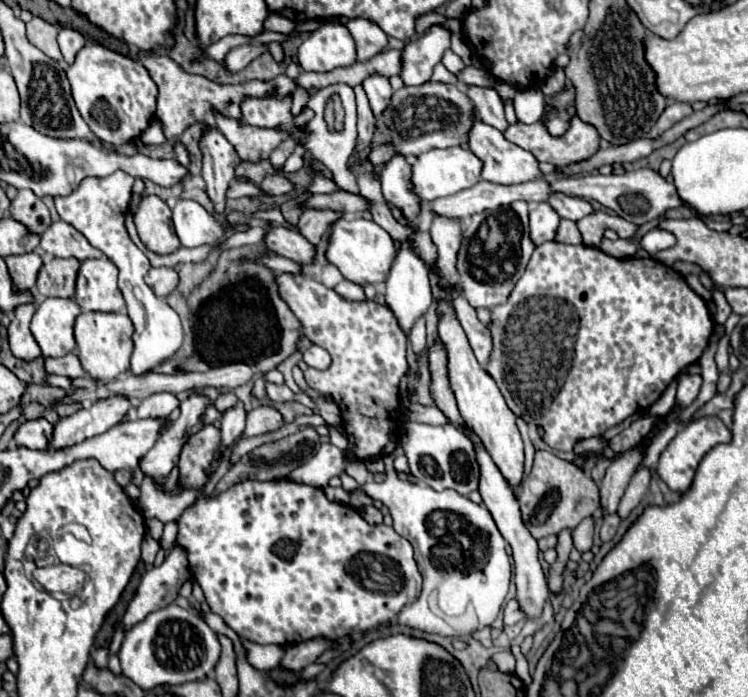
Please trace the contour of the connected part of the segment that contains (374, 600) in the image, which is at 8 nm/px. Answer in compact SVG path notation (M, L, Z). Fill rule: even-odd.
M277 479L277 481L241 481L239 485L233 485L227 489L227 493L221 493L217 499L199 499L195 501L177 521L179 525L179 535L177 543L183 545L189 553L189 569L197 583L203 589L205 601L209 609L219 615L227 627L231 627L241 639L247 639L251 643L275 643L275 645L289 645L289 643L301 643L309 641L315 637L331 637L331 639L341 639L351 633L363 633L367 629L385 625L399 613L403 605L409 605L419 597L421 589L421 573L415 565L413 559L413 549L407 539L403 539L399 533L395 533L393 527L387 525L369 525L357 509L345 503L335 503L329 501L323 493L323 489L305 485L305 483L295 483L291 479Z

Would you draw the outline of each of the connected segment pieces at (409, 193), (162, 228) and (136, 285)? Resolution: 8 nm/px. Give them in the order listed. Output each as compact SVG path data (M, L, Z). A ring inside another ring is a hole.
M395 153L381 171L381 185L383 197L389 205L397 207L405 217L405 225L411 233L419 233L421 223L421 199L413 191L411 183L411 163L401 155Z
M155 195L143 197L133 219L139 239L149 251L157 255L169 255L181 247L179 237L171 225L171 209L163 199Z
M115 171L107 177L85 177L73 193L65 197L55 197L55 209L65 223L81 231L91 245L101 249L117 265L119 289L127 301L129 319L133 321L135 327L133 333L135 349L129 361L131 363L129 371L133 375L147 375L157 365L161 365L163 361L175 355L175 351L183 343L183 329L181 329L179 315L163 299L155 297L155 293L143 281L151 265L145 253L131 241L125 227L125 215L131 201L133 181L135 179L123 171Z

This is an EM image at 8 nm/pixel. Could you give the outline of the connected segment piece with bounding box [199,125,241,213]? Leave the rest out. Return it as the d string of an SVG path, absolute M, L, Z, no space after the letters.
M211 125L203 129L199 139L199 149L203 153L203 179L207 183L207 195L215 203L215 209L223 213L225 193L235 177L235 167L241 163L233 145Z

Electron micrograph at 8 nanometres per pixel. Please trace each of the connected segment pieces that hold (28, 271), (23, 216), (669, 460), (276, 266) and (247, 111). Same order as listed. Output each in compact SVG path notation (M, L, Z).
M25 253L19 257L5 257L9 277L11 277L11 287L15 293L19 291L30 291L35 298L37 305L45 300L36 287L37 273L41 269L41 255L37 253Z
M21 189L17 191L17 197L11 201L9 215L23 223L29 233L43 235L47 227L51 225L51 215L45 203L31 191L31 189Z
M701 417L701 419L695 419L691 421L681 433L675 435L675 439L667 445L667 449L661 453L661 459L659 459L659 467L657 467L657 473L659 477L669 485L671 491L677 491L677 493L685 493L691 483L693 483L693 475L695 475L695 469L699 465L699 461L703 459L703 455L713 449L715 445L719 443L729 443L731 441L731 431L725 427L725 423L717 417Z
M275 255L275 257L259 259L259 263L271 267L273 271L279 271L279 273L293 273L293 275L303 273L303 269L301 269L299 263L295 263L295 261L291 261L291 259L285 259L285 257L277 257L277 255Z
M269 91L263 97L251 97L247 95L241 101L241 123L265 127L265 129L277 129L277 127L303 127L313 119L311 109L301 109L299 115L291 113L291 101L293 97L277 97L273 91Z

